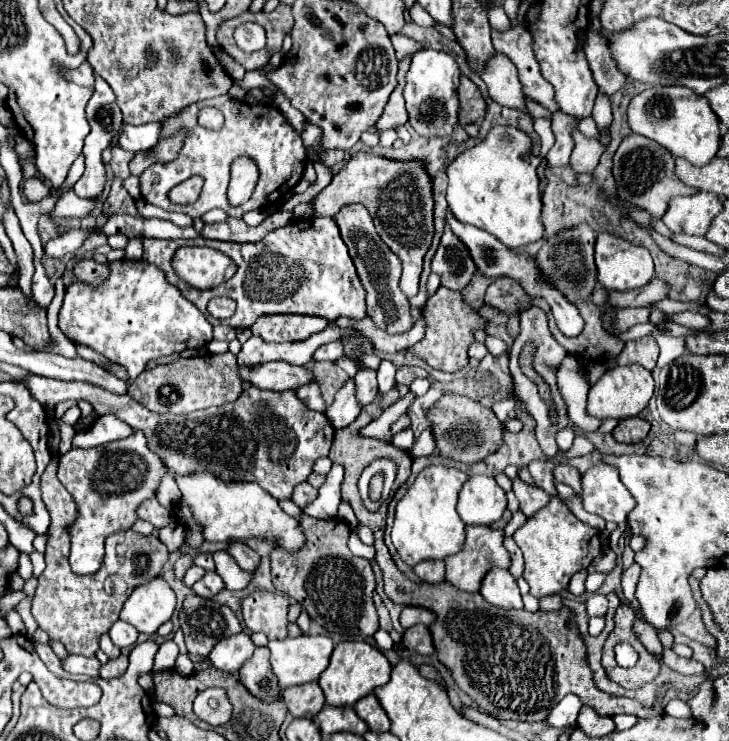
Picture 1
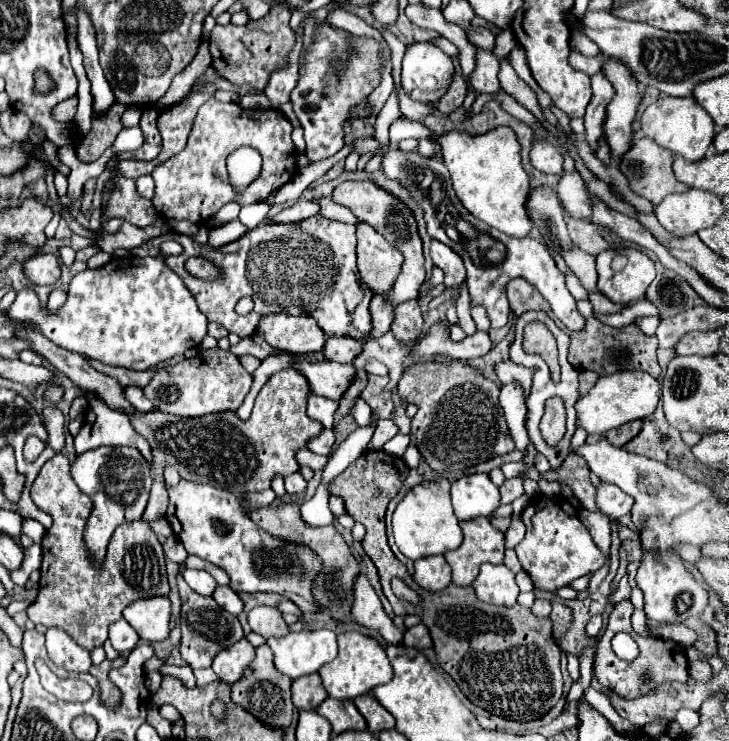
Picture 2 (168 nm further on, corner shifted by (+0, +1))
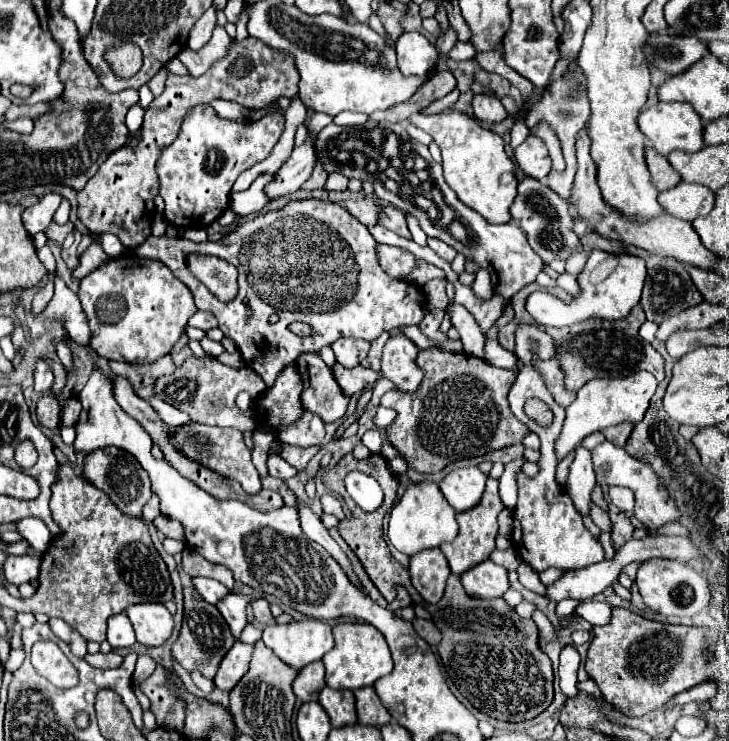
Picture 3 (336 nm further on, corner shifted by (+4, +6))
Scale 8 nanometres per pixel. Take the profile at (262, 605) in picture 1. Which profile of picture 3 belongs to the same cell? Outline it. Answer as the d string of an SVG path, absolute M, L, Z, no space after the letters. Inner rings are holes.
M264 598L252 600L252 608L254 608L256 620L260 620L260 622L264 622L264 624L272 622L272 614L270 614L270 604L268 604L268 600L264 600Z

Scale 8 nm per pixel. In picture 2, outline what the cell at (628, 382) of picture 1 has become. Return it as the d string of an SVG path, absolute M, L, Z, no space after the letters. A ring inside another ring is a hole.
M616 371L612 375L604 375L596 381L596 385L578 399L576 403L576 413L578 413L578 423L588 431L588 433L606 433L614 427L620 427L628 421L634 419L644 419L648 417L660 397L660 383L644 373L644 371Z

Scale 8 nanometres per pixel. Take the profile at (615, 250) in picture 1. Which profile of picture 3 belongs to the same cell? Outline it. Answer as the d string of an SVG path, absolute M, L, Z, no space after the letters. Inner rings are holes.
M592 250L584 270L578 274L578 286L580 286L578 300L574 296L572 302L564 302L546 290L538 290L528 296L526 310L542 326L568 326L588 318L620 320L620 318L626 318L630 310L640 302L644 278L646 278L646 264L642 258L628 256L628 254L608 256L606 252Z

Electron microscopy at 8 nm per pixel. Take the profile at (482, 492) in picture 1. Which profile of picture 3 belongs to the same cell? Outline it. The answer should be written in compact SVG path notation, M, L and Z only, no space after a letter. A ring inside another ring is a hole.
M466 466L452 470L438 486L444 498L452 504L452 508L456 512L464 512L480 502L486 478L488 476L480 468Z

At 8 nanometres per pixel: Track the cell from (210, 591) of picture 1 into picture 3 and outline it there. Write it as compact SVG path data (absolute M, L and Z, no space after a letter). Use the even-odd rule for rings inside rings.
M228 594L222 602L218 602L218 610L224 616L226 624L230 626L230 632L234 636L234 640L240 638L244 626L248 624L246 610L252 600L262 598L261 594L242 595L242 594Z

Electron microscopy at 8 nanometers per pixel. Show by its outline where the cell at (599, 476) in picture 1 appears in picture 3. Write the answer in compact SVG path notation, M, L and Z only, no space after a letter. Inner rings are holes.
M612 486L610 488L610 498L612 498L612 504L618 506L620 510L624 512L630 512L634 508L634 494L630 488L620 488L620 486Z

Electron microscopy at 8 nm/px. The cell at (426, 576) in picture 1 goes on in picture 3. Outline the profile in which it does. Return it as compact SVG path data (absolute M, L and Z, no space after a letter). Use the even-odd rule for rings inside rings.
M432 548L426 552L418 552L410 558L410 576L412 586L420 592L420 596L428 604L436 604L444 594L450 566L440 548Z

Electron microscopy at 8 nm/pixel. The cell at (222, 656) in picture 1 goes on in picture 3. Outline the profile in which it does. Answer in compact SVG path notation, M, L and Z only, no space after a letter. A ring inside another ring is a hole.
M234 642L230 652L224 656L224 662L220 664L214 684L220 690L230 692L240 682L240 678L248 672L250 658L252 658L252 646L244 644L244 642Z

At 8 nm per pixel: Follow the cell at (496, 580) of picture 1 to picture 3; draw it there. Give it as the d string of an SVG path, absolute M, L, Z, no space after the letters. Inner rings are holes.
M486 560L466 570L460 582L474 598L496 598L508 590L508 572L492 560Z

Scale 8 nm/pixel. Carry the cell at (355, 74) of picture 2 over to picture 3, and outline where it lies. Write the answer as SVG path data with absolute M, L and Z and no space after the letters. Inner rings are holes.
M308 134L306 144L294 148L290 158L274 174L272 182L264 188L268 200L276 200L276 198L282 198L300 190L302 184L310 178L312 168L316 164L316 152L312 148L312 142L314 142L314 136Z

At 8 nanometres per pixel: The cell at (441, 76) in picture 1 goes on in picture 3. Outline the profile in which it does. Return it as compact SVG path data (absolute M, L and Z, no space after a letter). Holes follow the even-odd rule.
M404 32L396 40L398 68L404 76L428 76L436 70L436 48L420 32Z

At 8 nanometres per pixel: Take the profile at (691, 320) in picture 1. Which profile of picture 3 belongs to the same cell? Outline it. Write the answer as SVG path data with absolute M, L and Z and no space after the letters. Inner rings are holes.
M564 272L558 276L556 280L556 284L558 286L562 286L568 294L572 294L572 296L576 296L578 294L578 284L576 284L576 278L568 272Z

